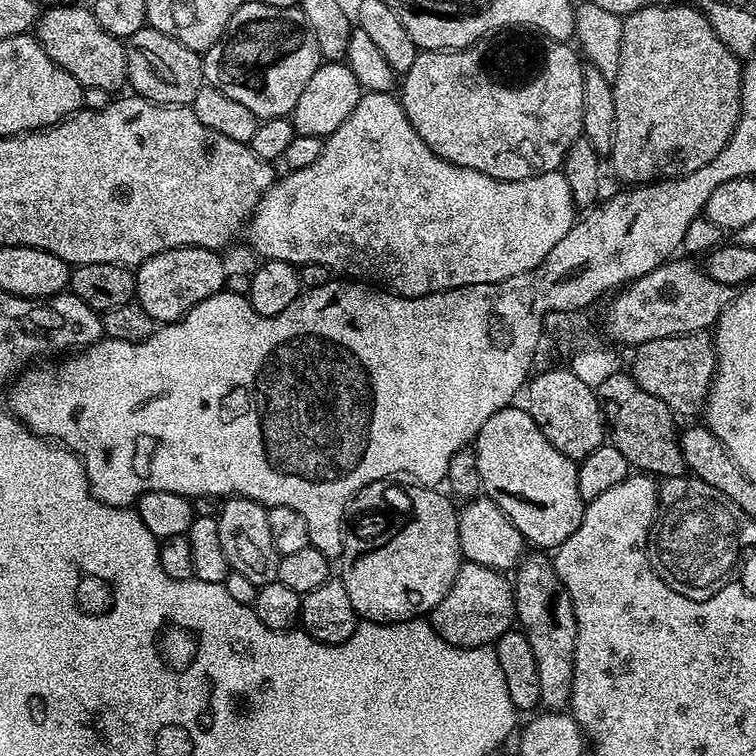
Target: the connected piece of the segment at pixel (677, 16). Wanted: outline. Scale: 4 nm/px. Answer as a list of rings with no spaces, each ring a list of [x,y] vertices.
[[[657,2],[654,6],[646,6],[637,12],[623,17],[624,29],[622,30],[622,66],[618,66],[618,78],[612,81],[614,90],[614,114],[616,115],[616,129],[614,130],[614,142],[610,163],[620,180],[625,180],[625,185],[639,186],[651,184],[658,180],[674,180],[677,176],[685,176],[702,166],[706,166],[726,146],[730,134],[734,134],[736,123],[740,117],[740,91],[742,90],[742,78],[744,69],[741,57],[732,53],[722,43],[722,38],[714,34],[710,22],[704,13],[697,8],[692,8],[687,2],[680,4],[664,4]]]

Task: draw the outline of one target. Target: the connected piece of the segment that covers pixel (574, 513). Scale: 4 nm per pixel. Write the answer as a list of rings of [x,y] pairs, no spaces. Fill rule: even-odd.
[[[509,406],[498,410],[498,414],[490,414],[486,418],[486,426],[476,435],[474,451],[476,454],[476,465],[480,475],[480,487],[483,495],[494,501],[506,514],[506,518],[523,535],[529,545],[537,544],[537,549],[555,550],[559,548],[578,526],[584,517],[586,502],[578,494],[578,464],[562,454],[538,430],[532,415],[523,407]]]

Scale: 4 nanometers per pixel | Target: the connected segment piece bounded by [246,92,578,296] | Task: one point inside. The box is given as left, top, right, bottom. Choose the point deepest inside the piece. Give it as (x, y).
(378, 206)

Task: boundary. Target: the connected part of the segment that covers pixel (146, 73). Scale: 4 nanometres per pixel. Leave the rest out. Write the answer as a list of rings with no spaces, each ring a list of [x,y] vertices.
[[[145,26],[127,37],[124,53],[128,67],[127,83],[130,88],[132,84],[131,91],[154,104],[191,105],[192,99],[205,83],[201,53],[182,46],[182,42],[153,28]]]

